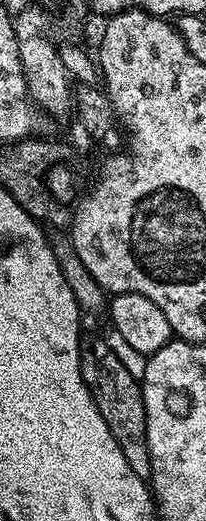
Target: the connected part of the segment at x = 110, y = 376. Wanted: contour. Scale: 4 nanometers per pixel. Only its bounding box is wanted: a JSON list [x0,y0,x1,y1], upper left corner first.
[80,338,152,480]

